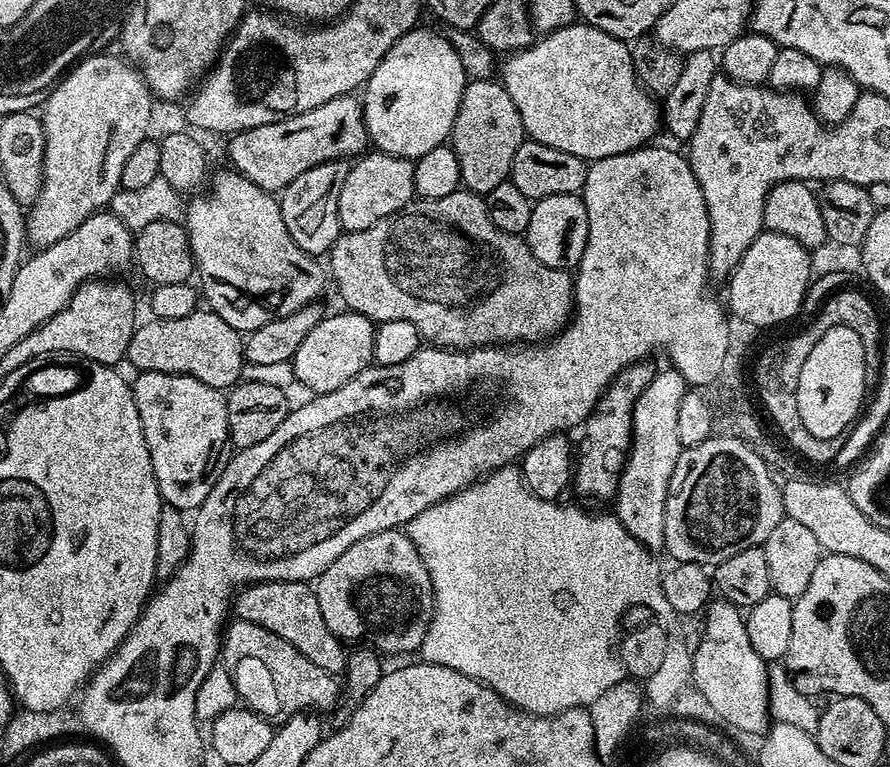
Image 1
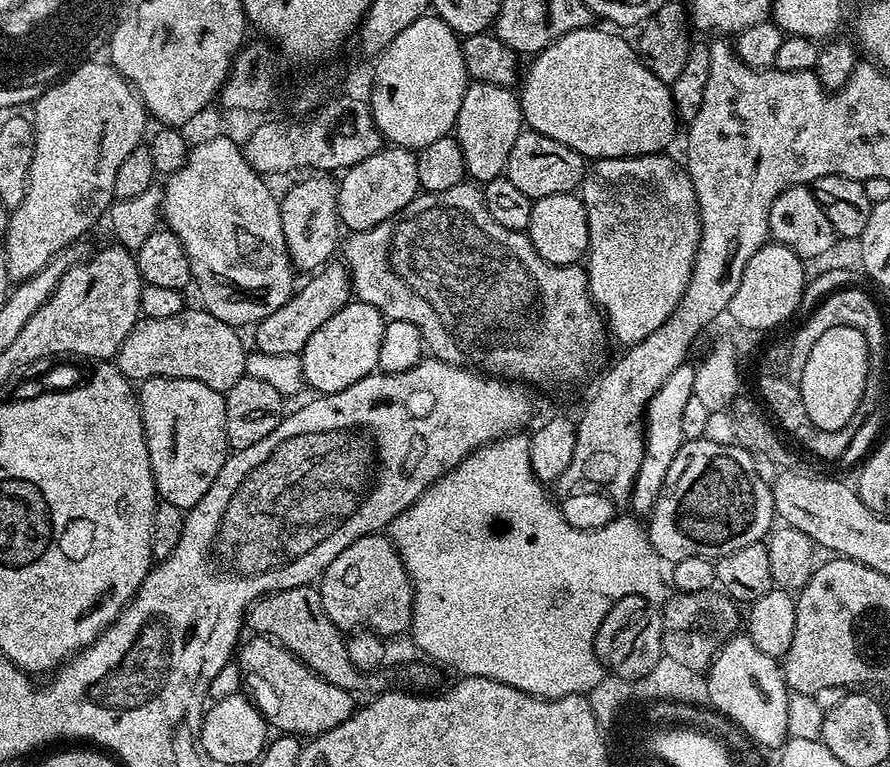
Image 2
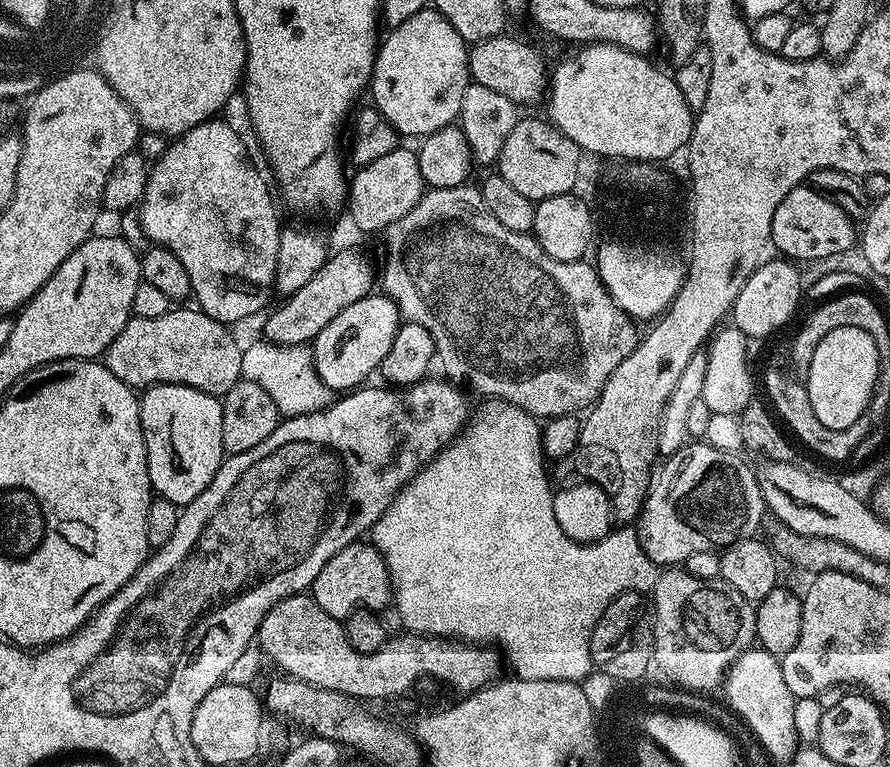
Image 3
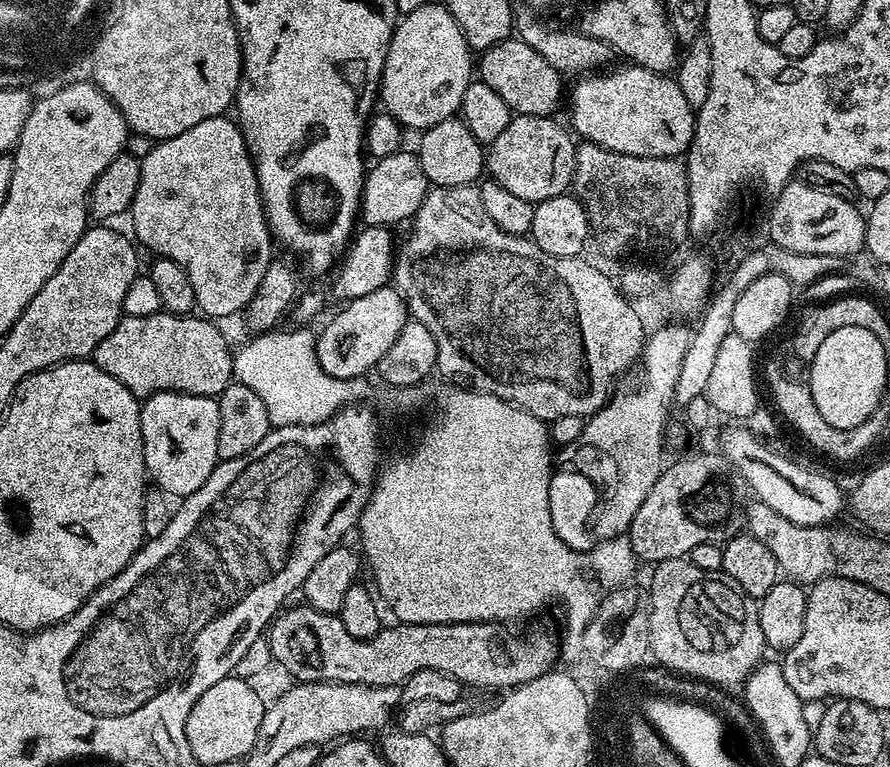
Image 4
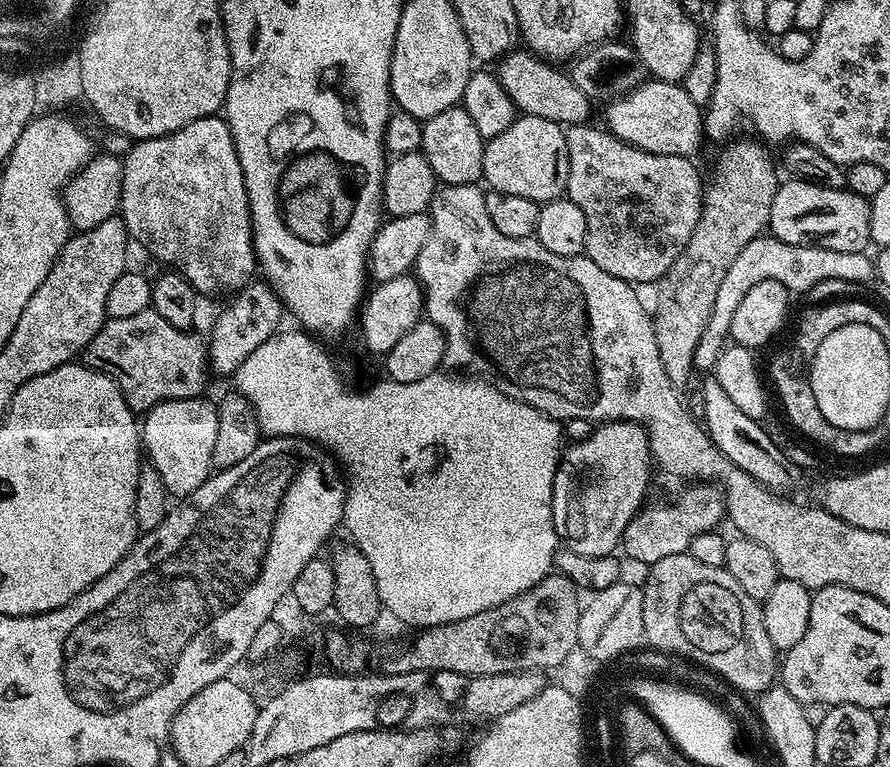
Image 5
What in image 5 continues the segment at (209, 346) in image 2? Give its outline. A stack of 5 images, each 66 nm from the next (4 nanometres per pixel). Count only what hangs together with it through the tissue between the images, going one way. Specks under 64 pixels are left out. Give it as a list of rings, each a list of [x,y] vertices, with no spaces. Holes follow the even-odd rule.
[[[151,306],[142,310],[142,314],[133,314],[130,318],[109,318],[105,320],[102,330],[90,338],[82,353],[83,363],[89,368],[106,374],[122,390],[126,402],[133,412],[143,414],[149,412],[167,400],[195,400],[201,395],[204,383],[210,377],[208,363],[208,345],[205,337],[195,336],[195,331],[175,328],[162,318]]]

